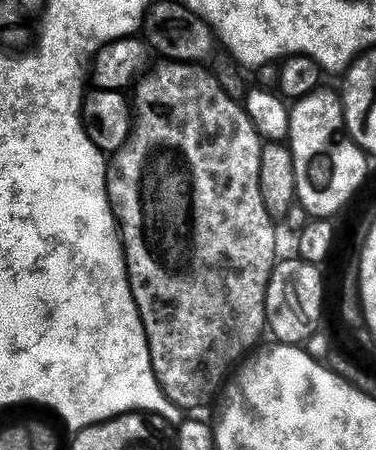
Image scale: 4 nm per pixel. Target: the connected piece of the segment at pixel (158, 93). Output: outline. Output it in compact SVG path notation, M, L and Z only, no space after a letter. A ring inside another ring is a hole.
M184 61L161 63L158 69L157 66L152 68L145 77L137 82L136 93L133 132L125 146L115 155L117 177L115 173L109 179L109 206L113 209L113 216L117 218L121 243L125 247L125 266L129 272L129 282L137 310L143 319L153 370L169 402L178 405L182 411L189 411L189 409L199 408L204 401L211 400L213 392L221 384L221 388L226 384L231 370L246 356L244 353L248 349L256 350L258 348L258 346L256 347L257 340L263 335L266 336L267 287L273 274L273 268L277 266L279 260L276 229L278 226L271 214L268 213L267 205L263 199L263 191L260 190L260 155L263 138L257 132L255 123L246 113L244 104L240 100L237 102L205 70L205 67Z

